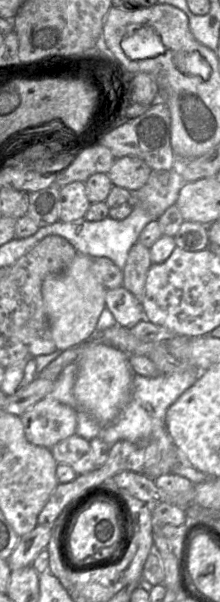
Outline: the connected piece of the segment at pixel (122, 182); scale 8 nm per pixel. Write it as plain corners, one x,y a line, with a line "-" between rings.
125,156
115,160
107,175
113,186
135,192
145,185
152,169
140,158

